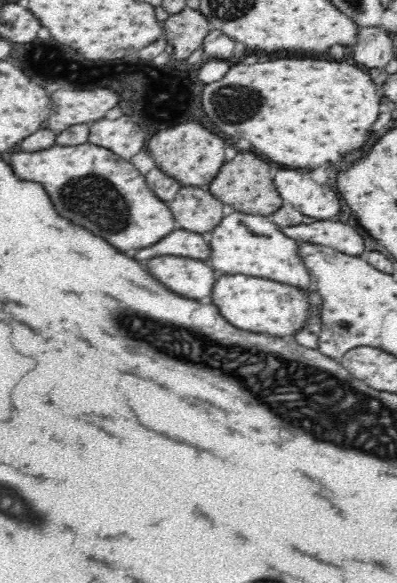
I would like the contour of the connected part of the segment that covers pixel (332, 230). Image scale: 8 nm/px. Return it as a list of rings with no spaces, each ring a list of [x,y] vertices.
[[[320,220],[311,224],[299,224],[295,236],[305,243],[323,245],[339,252],[359,256],[363,251],[363,238],[355,232],[353,226]]]

